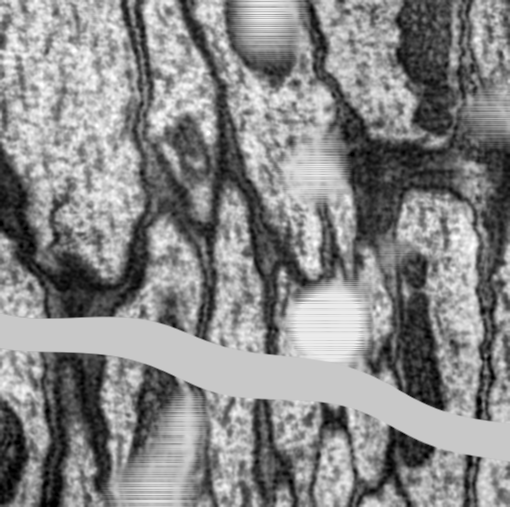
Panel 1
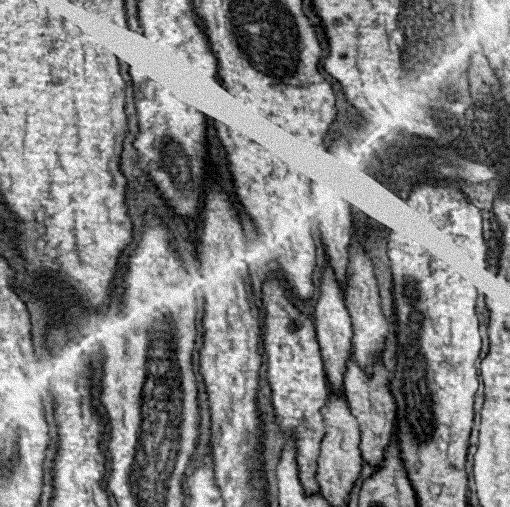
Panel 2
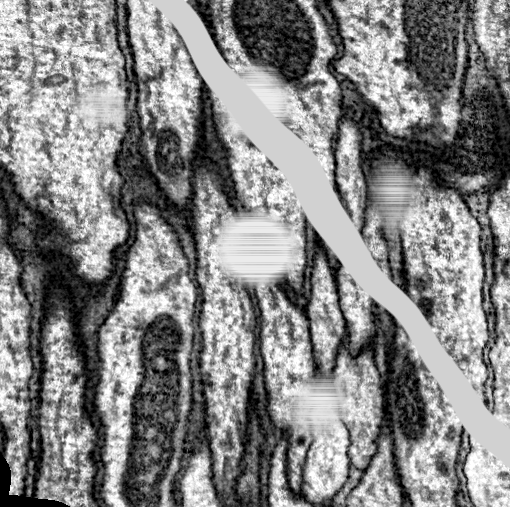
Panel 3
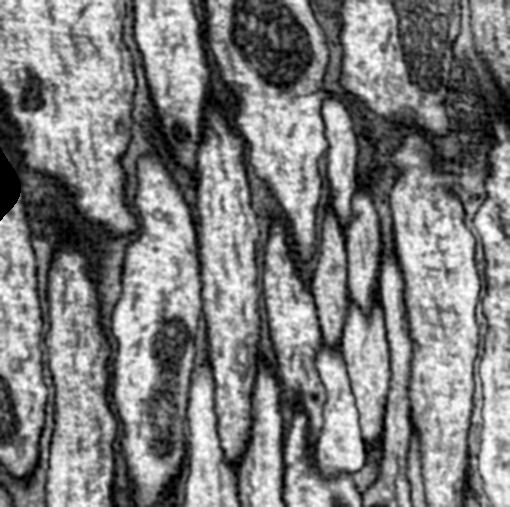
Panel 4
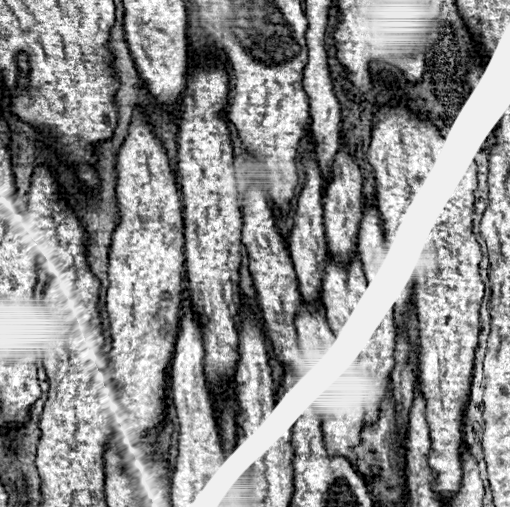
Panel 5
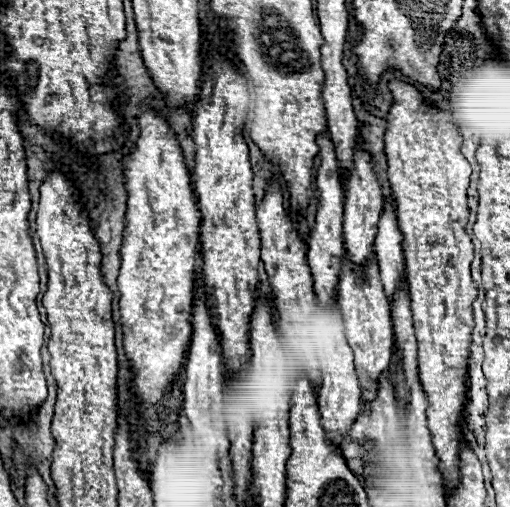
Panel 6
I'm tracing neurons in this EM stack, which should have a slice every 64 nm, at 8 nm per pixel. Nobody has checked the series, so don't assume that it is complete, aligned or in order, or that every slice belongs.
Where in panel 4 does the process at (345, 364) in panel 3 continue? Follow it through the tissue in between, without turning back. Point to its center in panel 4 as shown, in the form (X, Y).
(364, 346)

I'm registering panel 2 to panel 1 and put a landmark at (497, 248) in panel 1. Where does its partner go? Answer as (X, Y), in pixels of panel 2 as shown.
(503, 250)

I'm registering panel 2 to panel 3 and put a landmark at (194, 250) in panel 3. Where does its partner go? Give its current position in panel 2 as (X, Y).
(196, 252)

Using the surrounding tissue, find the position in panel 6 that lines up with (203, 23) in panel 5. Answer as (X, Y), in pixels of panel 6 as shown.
(218, 36)

